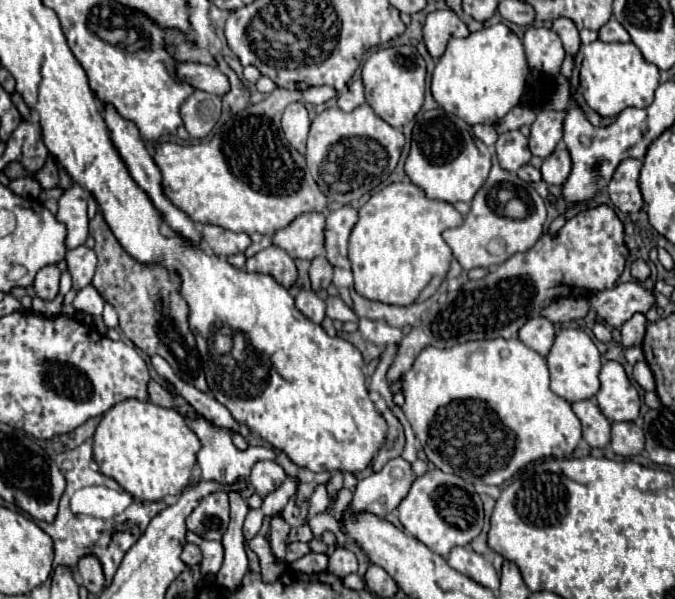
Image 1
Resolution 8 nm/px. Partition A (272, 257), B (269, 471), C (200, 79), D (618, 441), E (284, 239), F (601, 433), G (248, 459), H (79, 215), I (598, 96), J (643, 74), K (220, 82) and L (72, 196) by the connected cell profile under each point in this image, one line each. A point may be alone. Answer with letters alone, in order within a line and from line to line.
A
B
C K
D
E
F
G
H L
I J

